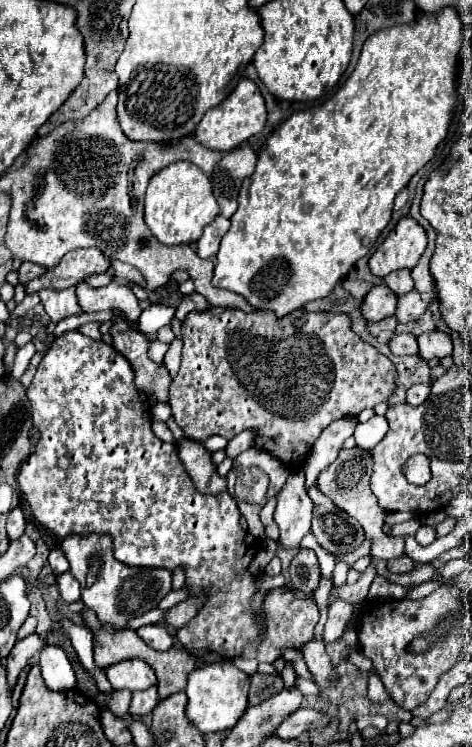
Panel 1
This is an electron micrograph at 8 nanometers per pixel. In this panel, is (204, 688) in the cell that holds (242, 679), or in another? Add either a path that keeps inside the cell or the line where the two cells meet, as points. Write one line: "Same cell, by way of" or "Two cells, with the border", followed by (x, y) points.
Same cell, by way of (224, 682)

